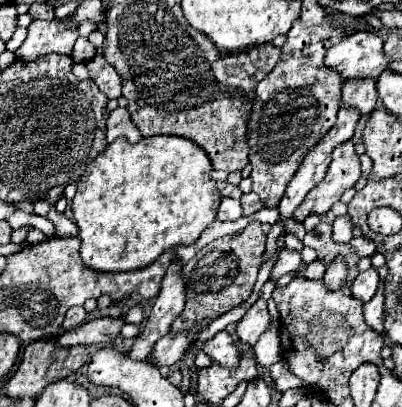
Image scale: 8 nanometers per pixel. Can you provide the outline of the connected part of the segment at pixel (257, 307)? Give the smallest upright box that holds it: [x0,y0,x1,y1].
[236,299,270,347]

